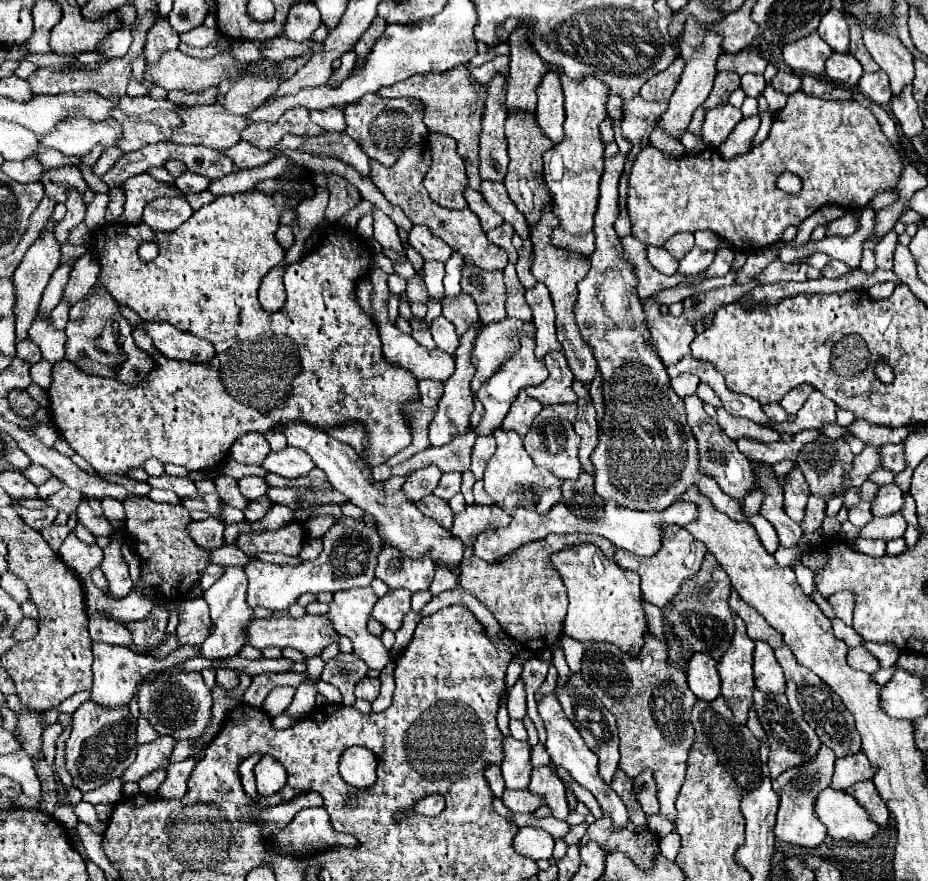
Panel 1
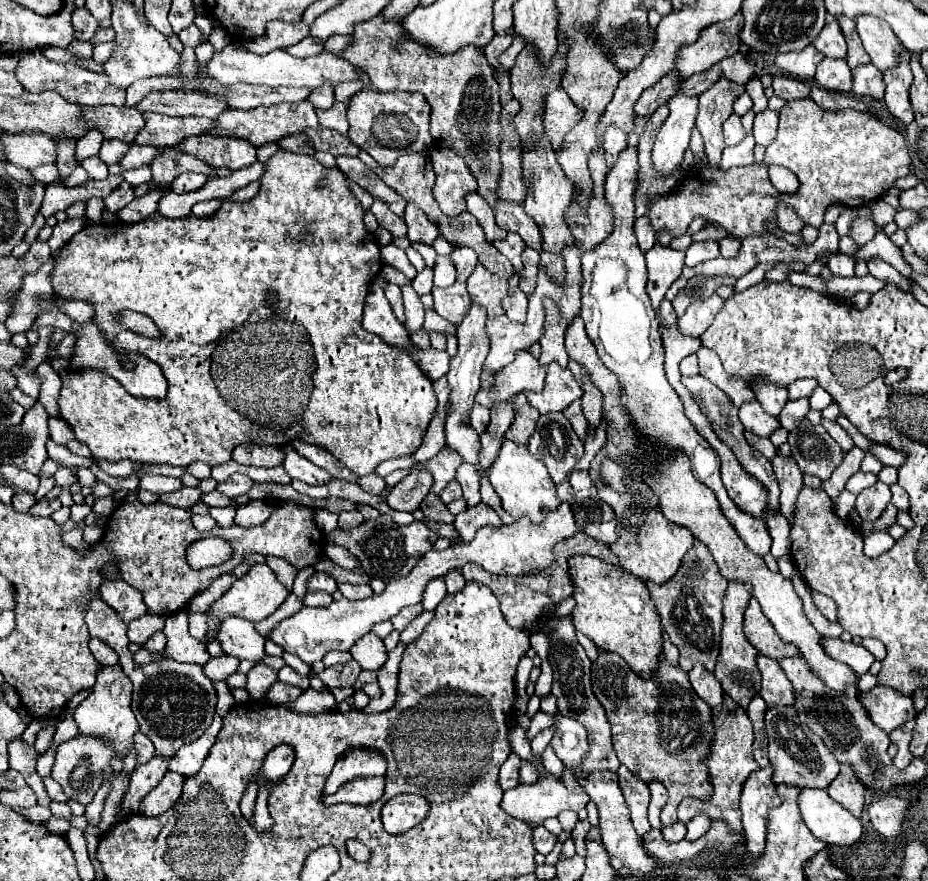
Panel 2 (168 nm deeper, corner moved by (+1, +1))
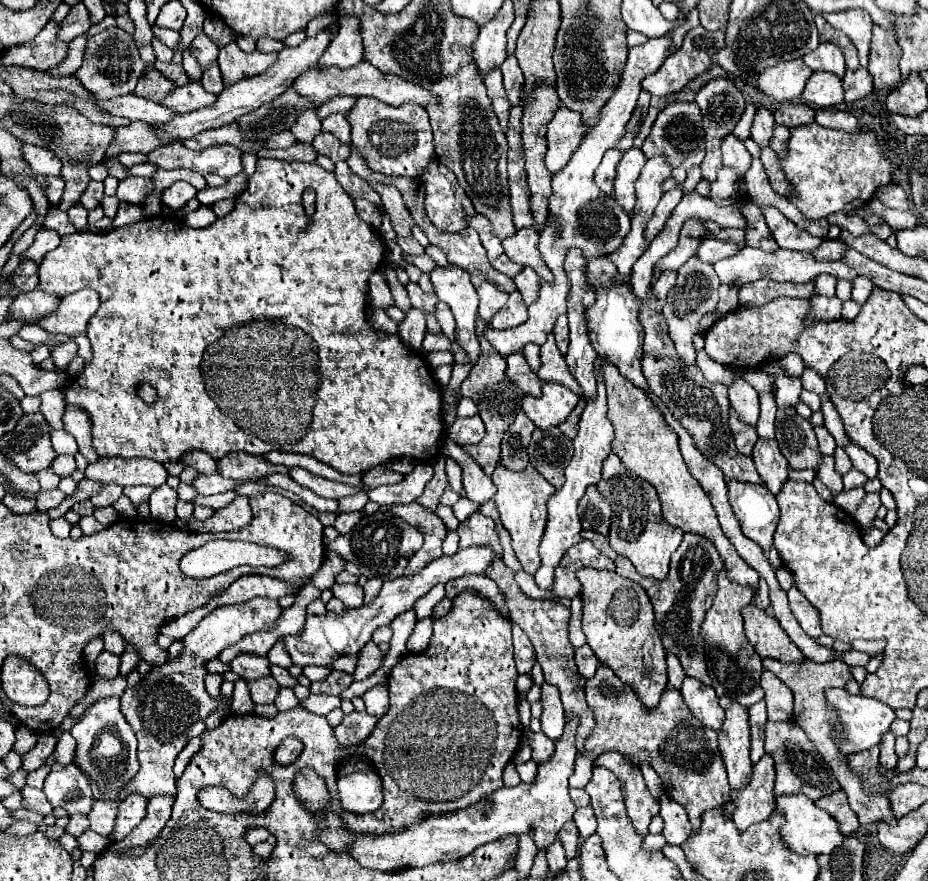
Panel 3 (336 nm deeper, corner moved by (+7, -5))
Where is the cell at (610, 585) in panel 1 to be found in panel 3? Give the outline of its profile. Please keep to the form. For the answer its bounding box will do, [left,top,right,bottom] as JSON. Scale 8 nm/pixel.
[576,568,668,710]

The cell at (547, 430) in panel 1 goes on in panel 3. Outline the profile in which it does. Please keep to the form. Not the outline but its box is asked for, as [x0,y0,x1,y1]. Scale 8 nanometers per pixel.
[528,428,574,490]

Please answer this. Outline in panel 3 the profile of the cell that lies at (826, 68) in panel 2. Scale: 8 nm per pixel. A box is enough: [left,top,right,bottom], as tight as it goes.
[800,72,844,108]

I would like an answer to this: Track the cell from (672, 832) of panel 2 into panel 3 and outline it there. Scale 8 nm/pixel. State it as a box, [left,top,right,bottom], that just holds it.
[660,796,692,844]

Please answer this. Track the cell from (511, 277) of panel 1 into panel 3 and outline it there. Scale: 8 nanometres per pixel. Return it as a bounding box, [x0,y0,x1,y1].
[492,292,528,330]

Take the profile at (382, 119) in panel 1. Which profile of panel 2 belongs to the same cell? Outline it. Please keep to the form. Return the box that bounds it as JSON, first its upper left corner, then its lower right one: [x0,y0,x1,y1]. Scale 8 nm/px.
[348,88,432,166]

